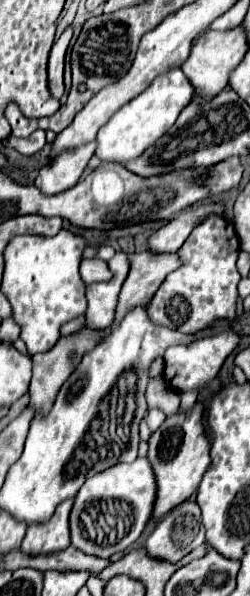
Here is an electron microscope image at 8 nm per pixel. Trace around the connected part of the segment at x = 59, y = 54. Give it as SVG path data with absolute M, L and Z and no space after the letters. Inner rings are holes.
M67 28L59 40L53 44L51 56L49 56L49 90L55 98L63 96L63 60L65 60L65 52L69 46L69 40L73 36L73 28Z

